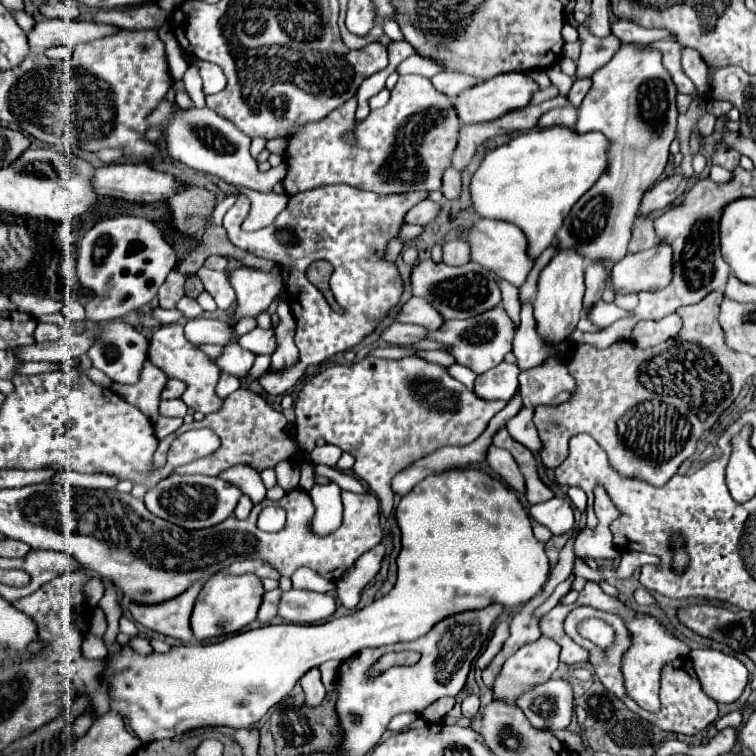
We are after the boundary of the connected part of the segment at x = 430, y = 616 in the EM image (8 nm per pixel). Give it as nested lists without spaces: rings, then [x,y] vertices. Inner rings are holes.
[[[459,467],[429,475],[427,485],[417,485],[401,499],[395,509],[395,519],[401,529],[401,551],[397,557],[399,571],[395,587],[383,599],[373,601],[353,615],[329,619],[321,625],[265,625],[211,645],[177,645],[163,655],[139,655],[137,651],[125,647],[119,655],[107,655],[107,669],[103,677],[113,701],[111,709],[129,717],[135,735],[143,743],[167,739],[205,725],[247,729],[249,725],[255,725],[275,703],[279,703],[305,675],[305,671],[319,667],[329,659],[343,661],[365,647],[413,641],[425,635],[437,619],[457,611],[481,609],[489,603],[501,603],[509,609],[517,607],[535,597],[549,577],[549,561],[543,551],[545,545],[535,539],[529,513],[521,505],[517,493],[479,469]]]

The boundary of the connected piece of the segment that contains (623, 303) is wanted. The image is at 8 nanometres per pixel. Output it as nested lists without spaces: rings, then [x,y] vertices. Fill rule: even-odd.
[[[617,295],[617,297],[615,297],[615,305],[621,307],[621,309],[627,309],[627,311],[635,309],[637,303],[639,303],[637,295]]]

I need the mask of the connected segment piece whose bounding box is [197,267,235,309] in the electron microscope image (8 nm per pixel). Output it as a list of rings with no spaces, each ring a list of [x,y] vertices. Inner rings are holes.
[[[199,269],[199,279],[205,285],[205,291],[211,293],[219,309],[229,309],[235,303],[235,291],[229,283],[229,273],[227,271],[213,271],[213,269]]]

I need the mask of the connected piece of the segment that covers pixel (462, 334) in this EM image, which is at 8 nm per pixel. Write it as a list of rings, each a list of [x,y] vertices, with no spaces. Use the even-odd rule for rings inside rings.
[[[497,305],[497,307],[477,315],[477,317],[449,319],[437,331],[429,331],[425,335],[425,339],[447,345],[449,347],[447,353],[453,355],[459,365],[465,365],[473,373],[481,375],[483,371],[489,371],[489,369],[493,369],[495,365],[499,365],[503,361],[503,357],[511,351],[513,335],[515,335],[513,321],[505,315],[505,309],[501,305]]]

